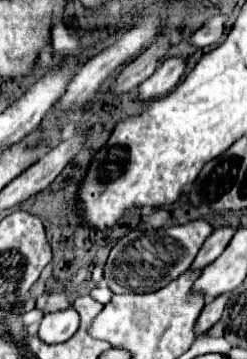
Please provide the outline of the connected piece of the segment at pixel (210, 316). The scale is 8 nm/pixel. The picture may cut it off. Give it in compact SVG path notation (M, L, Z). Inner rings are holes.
M221 294L221 296L213 298L209 304L205 304L201 316L197 318L197 334L205 334L205 332L221 318L223 308L225 308L225 304L229 302L229 296L231 296L231 294Z

